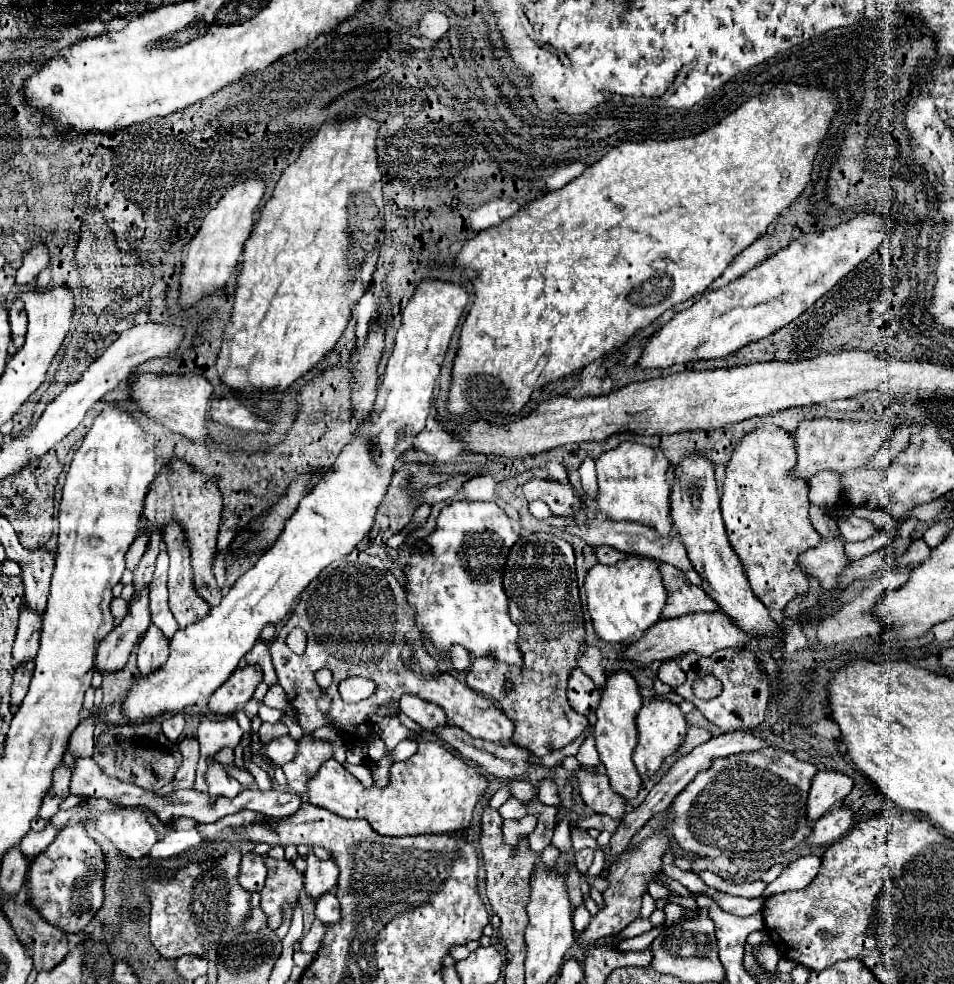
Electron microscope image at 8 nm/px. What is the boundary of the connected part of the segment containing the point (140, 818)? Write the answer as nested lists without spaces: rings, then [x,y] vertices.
[[[129,806],[119,812],[101,812],[95,818],[97,830],[105,832],[111,842],[131,858],[143,858],[157,842],[155,830],[149,826],[145,812]]]

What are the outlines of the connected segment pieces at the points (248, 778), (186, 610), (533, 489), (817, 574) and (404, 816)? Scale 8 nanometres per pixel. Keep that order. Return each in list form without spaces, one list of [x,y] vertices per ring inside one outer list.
[[[225,764],[223,766],[227,773],[234,777],[243,787],[248,788],[250,790],[259,789],[255,778],[249,772],[245,770],[239,770],[231,764]]]
[[[171,528],[167,536],[163,538],[167,544],[167,552],[171,556],[169,566],[169,608],[179,624],[179,628],[185,628],[193,622],[199,622],[207,616],[209,604],[205,600],[199,600],[199,594],[193,588],[191,580],[191,564],[187,560],[187,542],[179,532]]]
[[[533,478],[523,486],[527,500],[543,500],[553,514],[575,514],[583,506],[583,490],[575,490],[571,484],[545,482]]]
[[[823,538],[823,544],[819,544],[819,548],[805,552],[805,556],[799,560],[803,572],[811,578],[817,578],[825,590],[831,590],[835,586],[837,576],[849,564],[841,538]]]
[[[421,740],[417,752],[405,760],[405,762],[395,762],[389,768],[391,780],[389,786],[379,790],[371,786],[369,790],[363,788],[363,784],[347,772],[337,760],[327,760],[319,768],[317,776],[311,778],[307,798],[315,806],[323,806],[343,818],[363,818],[371,824],[375,832],[381,832],[383,836],[415,836],[415,834],[447,834],[447,832],[457,832],[463,828],[471,826],[473,810],[477,802],[483,798],[487,790],[487,776],[479,774],[473,766],[469,766],[459,754],[449,750],[445,744],[437,740]]]

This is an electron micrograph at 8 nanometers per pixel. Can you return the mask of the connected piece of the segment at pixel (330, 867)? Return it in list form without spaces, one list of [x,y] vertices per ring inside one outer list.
[[[313,852],[307,854],[307,872],[305,872],[305,892],[317,900],[323,894],[331,892],[337,884],[337,876],[339,876],[339,868],[335,868],[333,860],[317,860],[317,856]]]

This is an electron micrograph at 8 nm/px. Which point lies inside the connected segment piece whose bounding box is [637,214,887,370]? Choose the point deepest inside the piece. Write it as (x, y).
(768, 297)

